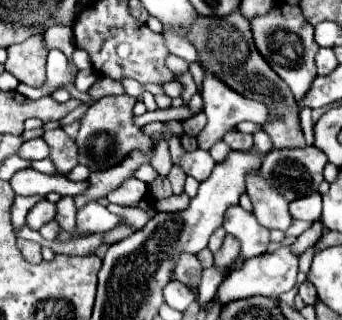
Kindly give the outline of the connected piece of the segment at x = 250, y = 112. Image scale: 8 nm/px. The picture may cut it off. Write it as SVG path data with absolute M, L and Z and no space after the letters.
M202 66L202 70L204 70L204 80L202 80L200 96L204 100L204 114L208 116L208 124L200 132L200 140L198 140L202 150L208 150L212 144L222 140L224 134L230 132L234 128L234 124L238 124L242 120L250 120L254 124L264 124L268 120L268 108L262 102L248 100L242 94L234 92L228 84L222 84L222 80L216 80L216 76L206 66Z

